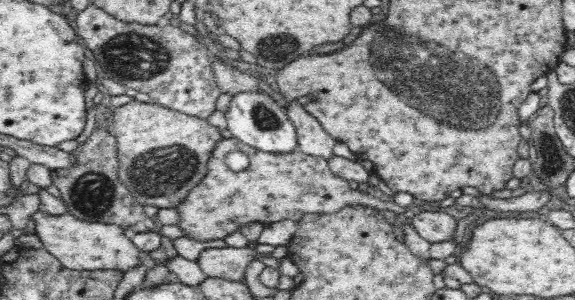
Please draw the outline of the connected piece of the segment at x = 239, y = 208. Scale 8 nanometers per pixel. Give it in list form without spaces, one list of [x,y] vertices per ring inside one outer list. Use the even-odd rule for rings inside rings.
[[[222,137],[221,141],[213,147],[209,159],[207,159],[207,174],[204,179],[193,187],[176,208],[179,213],[179,227],[184,232],[184,237],[198,242],[211,242],[225,240],[228,236],[238,232],[243,226],[257,222],[262,225],[277,223],[285,219],[298,223],[305,215],[331,215],[345,207],[369,207],[375,211],[389,210],[395,214],[403,214],[405,209],[396,205],[393,201],[380,201],[359,189],[351,189],[347,180],[339,177],[333,172],[324,157],[305,155],[299,149],[289,153],[272,153],[272,151],[261,151],[251,147],[234,137]],[[231,151],[241,151],[249,158],[249,166],[244,171],[232,171],[225,158]]]

